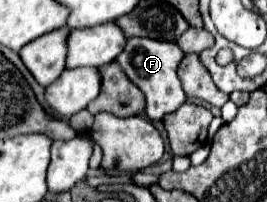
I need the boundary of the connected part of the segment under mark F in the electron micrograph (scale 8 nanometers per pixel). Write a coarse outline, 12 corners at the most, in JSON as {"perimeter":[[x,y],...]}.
{"perimeter":[[128,39],[116,57],[154,121],[186,101],[174,41]]}

